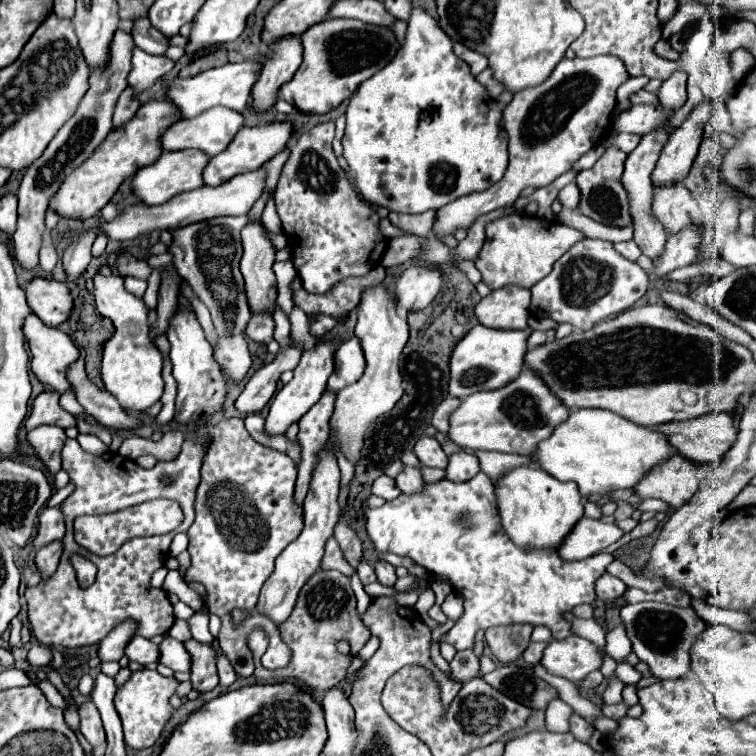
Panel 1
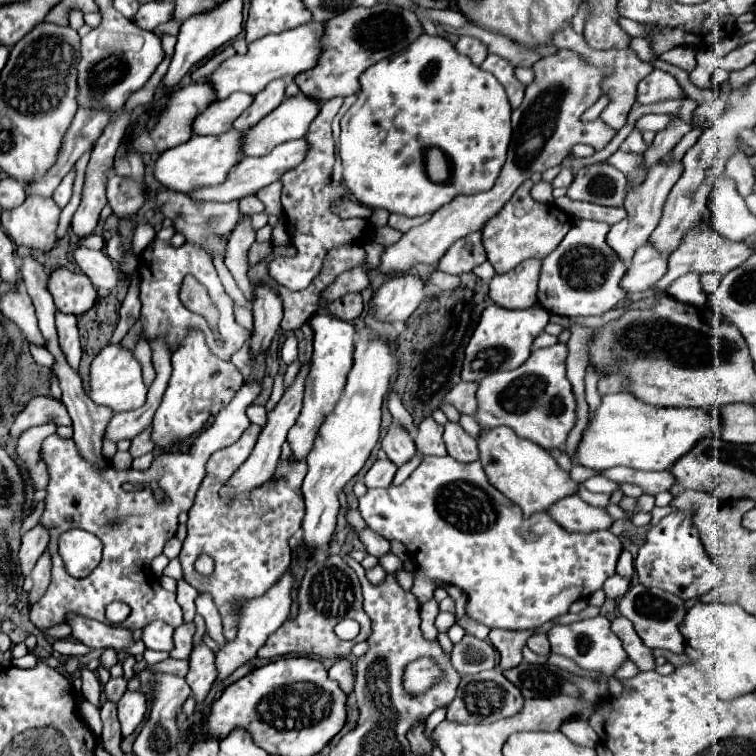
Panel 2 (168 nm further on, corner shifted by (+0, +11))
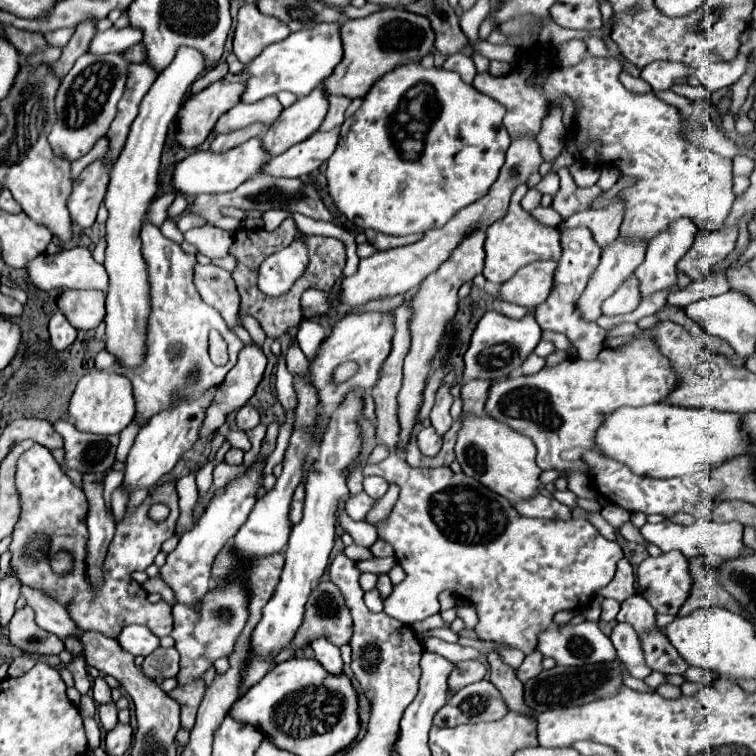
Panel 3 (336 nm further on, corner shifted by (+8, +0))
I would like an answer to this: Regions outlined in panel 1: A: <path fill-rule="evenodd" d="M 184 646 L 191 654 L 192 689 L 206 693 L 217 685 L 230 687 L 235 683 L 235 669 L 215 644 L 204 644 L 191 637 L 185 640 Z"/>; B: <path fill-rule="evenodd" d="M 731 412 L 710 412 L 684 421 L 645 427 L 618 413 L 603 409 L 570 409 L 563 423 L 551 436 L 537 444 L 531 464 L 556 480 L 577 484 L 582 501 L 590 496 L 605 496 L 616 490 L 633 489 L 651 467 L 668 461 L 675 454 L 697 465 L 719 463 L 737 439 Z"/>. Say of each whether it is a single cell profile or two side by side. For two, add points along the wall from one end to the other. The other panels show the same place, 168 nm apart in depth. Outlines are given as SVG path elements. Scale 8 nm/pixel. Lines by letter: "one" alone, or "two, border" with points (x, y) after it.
A: two, border (219, 650), (216, 653), (219, 684)
B: two, border (651, 428), (662, 432), (676, 453)

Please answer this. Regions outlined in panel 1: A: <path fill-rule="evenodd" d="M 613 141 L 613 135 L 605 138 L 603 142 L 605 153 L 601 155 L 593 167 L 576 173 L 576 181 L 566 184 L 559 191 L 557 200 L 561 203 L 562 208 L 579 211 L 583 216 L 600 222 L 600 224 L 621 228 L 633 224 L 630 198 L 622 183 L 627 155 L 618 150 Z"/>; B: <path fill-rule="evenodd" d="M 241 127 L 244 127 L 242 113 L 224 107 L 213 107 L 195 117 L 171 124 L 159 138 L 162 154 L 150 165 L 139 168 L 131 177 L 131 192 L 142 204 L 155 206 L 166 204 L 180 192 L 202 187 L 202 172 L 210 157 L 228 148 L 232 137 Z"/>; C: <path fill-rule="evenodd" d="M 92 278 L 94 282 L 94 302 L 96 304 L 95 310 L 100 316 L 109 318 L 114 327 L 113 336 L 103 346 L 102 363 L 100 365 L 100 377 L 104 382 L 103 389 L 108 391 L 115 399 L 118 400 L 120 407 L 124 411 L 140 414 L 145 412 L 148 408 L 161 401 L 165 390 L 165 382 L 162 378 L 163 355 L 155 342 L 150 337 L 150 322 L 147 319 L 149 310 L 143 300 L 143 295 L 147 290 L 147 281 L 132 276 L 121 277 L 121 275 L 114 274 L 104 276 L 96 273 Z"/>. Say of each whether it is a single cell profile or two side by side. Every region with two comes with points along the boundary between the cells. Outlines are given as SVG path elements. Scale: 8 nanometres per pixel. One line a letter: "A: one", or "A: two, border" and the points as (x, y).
A: two, border (576, 181), (576, 186), (580, 192), (578, 210)
B: two, border (162, 151), (193, 148), (199, 149), (210, 156)
C: two, border (124, 277), (124, 287), (130, 293), (141, 298)

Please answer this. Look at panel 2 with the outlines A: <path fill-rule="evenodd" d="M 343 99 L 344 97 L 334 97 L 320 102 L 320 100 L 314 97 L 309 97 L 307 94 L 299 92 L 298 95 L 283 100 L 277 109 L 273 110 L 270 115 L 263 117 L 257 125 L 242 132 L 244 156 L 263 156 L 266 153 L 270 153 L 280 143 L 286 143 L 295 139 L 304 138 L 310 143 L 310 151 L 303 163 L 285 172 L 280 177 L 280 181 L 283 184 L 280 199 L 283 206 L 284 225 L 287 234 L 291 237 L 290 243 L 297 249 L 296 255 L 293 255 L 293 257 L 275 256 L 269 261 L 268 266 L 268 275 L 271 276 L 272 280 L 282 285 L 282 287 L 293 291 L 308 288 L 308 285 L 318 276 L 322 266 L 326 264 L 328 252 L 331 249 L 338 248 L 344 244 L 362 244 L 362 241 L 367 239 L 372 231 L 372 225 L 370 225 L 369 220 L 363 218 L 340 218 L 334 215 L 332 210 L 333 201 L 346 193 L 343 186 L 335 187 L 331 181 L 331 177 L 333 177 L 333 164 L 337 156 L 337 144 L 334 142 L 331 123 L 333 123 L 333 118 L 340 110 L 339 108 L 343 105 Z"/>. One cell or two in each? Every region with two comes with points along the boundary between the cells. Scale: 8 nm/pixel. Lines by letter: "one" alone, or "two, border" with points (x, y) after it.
A: two, border (321, 102), (318, 113), (308, 126), (304, 138)

